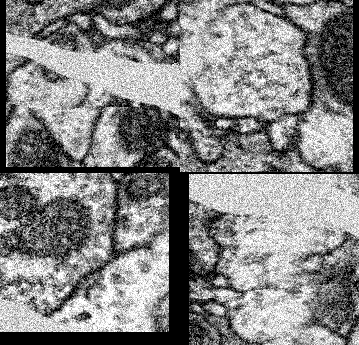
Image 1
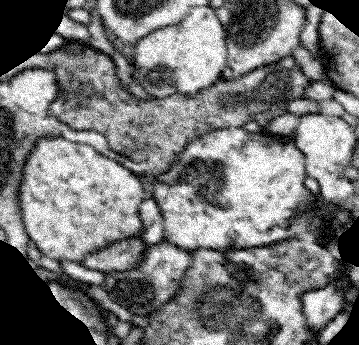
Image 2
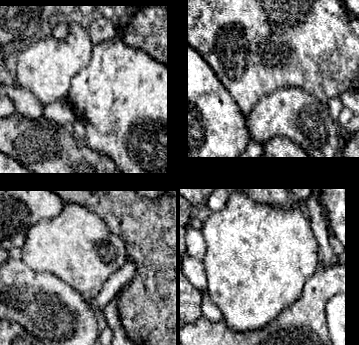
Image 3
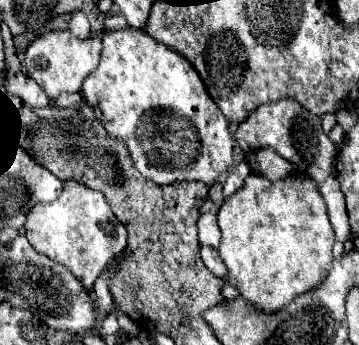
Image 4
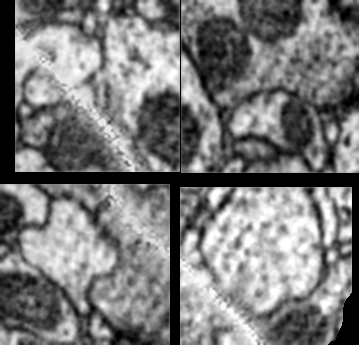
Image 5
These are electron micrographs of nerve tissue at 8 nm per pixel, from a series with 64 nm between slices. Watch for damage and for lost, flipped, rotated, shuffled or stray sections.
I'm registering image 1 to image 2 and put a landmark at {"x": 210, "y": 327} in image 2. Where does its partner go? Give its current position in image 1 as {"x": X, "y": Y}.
{"x": 58, "y": 202}

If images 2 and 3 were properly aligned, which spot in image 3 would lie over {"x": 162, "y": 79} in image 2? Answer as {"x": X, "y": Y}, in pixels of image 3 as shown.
{"x": 109, "y": 251}

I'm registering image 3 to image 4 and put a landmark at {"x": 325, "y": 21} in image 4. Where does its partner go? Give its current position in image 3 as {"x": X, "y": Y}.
{"x": 333, "y": 5}

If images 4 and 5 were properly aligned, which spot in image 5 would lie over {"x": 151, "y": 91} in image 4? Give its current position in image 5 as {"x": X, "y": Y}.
{"x": 159, "y": 83}

